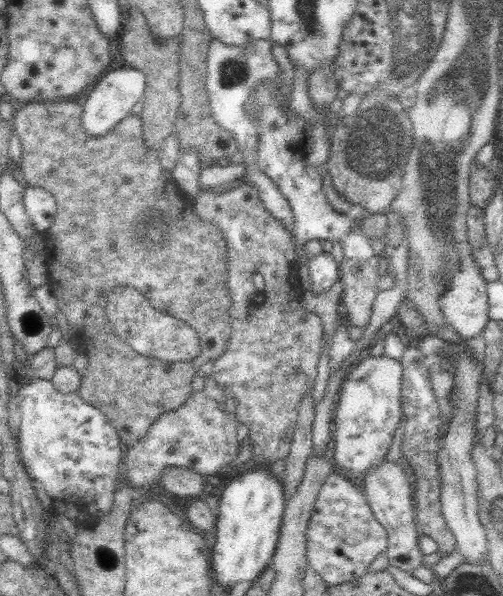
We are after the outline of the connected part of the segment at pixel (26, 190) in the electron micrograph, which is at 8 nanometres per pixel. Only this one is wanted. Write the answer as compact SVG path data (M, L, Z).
M23 183L24 209L38 233L48 230L56 218L54 196L42 188L30 188Z

